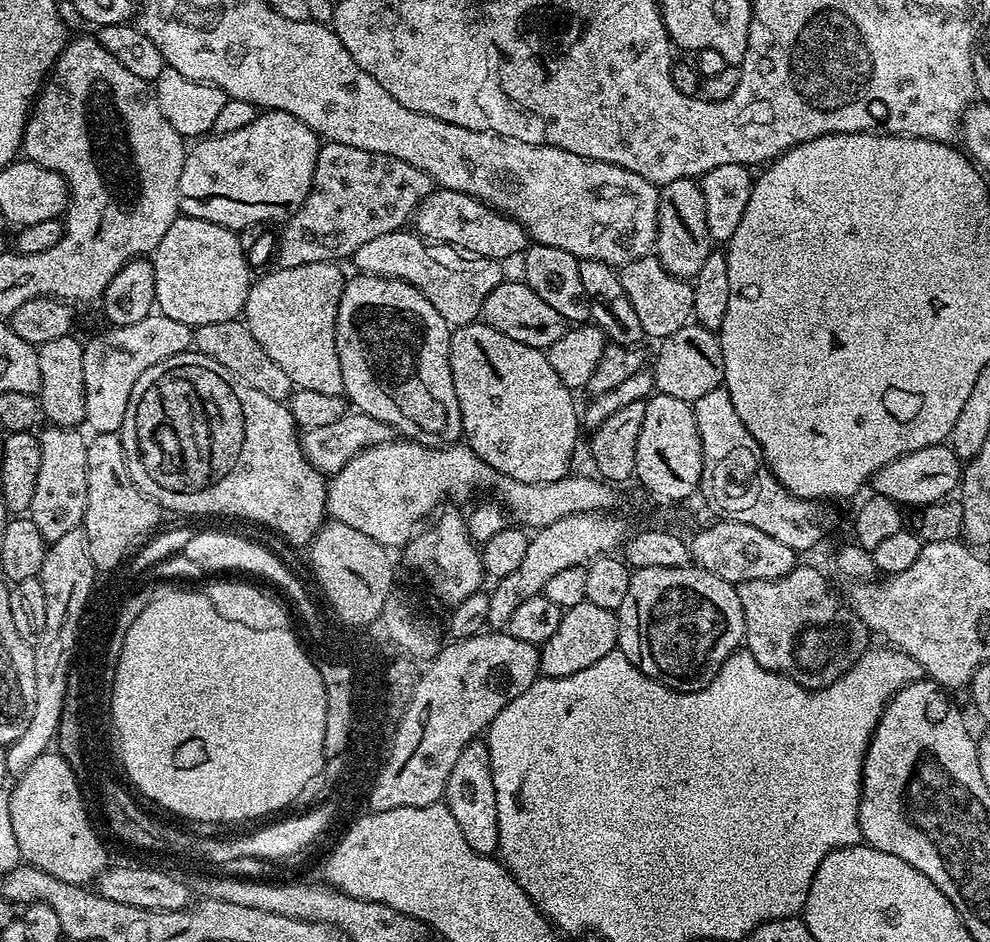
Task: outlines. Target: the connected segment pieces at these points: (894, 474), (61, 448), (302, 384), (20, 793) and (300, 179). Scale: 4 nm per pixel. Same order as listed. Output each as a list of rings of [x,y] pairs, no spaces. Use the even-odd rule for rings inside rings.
[[[942,443],[926,446],[922,450],[914,450],[890,462],[872,477],[870,488],[875,495],[890,498],[901,506],[907,506],[907,504],[927,506],[949,499],[959,489],[961,479],[960,457],[954,454],[954,450],[947,443]]]
[[[55,426],[45,427],[45,432],[39,433],[40,449],[42,450],[42,466],[38,466],[38,482],[34,485],[34,499],[31,500],[27,515],[38,526],[38,534],[48,544],[58,542],[68,531],[81,527],[84,523],[86,506],[86,454],[88,453],[88,440],[85,433],[76,428],[58,428]]]
[[[310,262],[306,266],[290,266],[289,268],[273,267],[265,271],[261,278],[253,279],[252,287],[244,303],[242,319],[248,325],[250,334],[258,341],[258,346],[282,366],[286,378],[296,388],[314,390],[317,394],[341,395],[342,366],[338,363],[338,346],[336,345],[336,315],[338,302],[342,298],[342,290],[346,276],[340,273],[341,265],[336,262]]]
[[[49,750],[34,758],[17,780],[20,781],[10,788],[8,805],[21,861],[54,874],[54,878],[62,878],[62,882],[91,885],[109,867],[110,852],[98,842],[94,820],[80,793],[74,769],[60,757],[59,751]]]
[[[261,111],[242,130],[234,134],[201,139],[187,149],[180,179],[180,210],[185,216],[202,218],[223,228],[239,230],[251,224],[271,225],[272,220],[286,222],[302,206],[312,189],[314,166],[320,153],[321,137],[294,114]]]

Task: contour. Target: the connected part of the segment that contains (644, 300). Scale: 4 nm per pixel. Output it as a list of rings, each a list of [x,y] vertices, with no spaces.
[[[649,254],[619,269],[622,290],[634,306],[642,322],[645,337],[663,338],[682,330],[682,326],[693,319],[694,290],[687,279],[675,276],[666,271],[662,262],[655,255]]]

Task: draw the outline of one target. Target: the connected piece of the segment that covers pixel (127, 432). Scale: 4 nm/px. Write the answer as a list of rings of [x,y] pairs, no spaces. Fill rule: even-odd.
[[[189,350],[158,362],[158,366],[150,366],[150,370],[146,370],[146,374],[138,378],[134,394],[130,394],[130,406],[126,406],[126,418],[118,435],[126,454],[130,478],[148,497],[156,501],[161,509],[168,511],[169,508],[170,511],[181,512],[184,516],[236,516],[237,521],[251,520],[254,524],[272,529],[289,544],[297,546],[311,545],[316,531],[325,523],[328,512],[326,476],[304,457],[302,440],[287,403],[266,398],[266,394],[246,386],[246,382],[238,382],[238,378],[234,378],[234,374],[226,370],[226,366],[218,366],[218,362],[214,362],[214,358],[206,358],[206,354]]]

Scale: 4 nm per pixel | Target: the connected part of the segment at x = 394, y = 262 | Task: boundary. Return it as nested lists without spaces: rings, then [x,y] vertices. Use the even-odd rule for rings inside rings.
[[[412,230],[382,234],[382,238],[366,242],[366,246],[357,250],[350,260],[360,267],[357,269],[361,273],[404,280],[414,286],[453,329],[477,323],[487,295],[506,280],[505,265],[501,261],[465,254],[448,244],[426,242],[423,236],[417,236]]]

